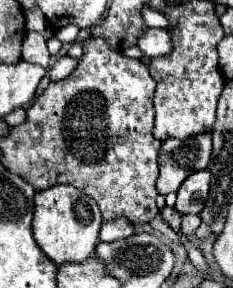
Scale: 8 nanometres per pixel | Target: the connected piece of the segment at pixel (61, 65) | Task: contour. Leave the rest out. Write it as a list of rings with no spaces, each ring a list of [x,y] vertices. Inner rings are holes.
[[[60,56],[60,58],[54,62],[52,70],[50,70],[50,78],[52,78],[52,80],[62,80],[62,78],[70,76],[70,74],[74,72],[74,66],[76,66],[76,64],[78,64],[76,58]]]

